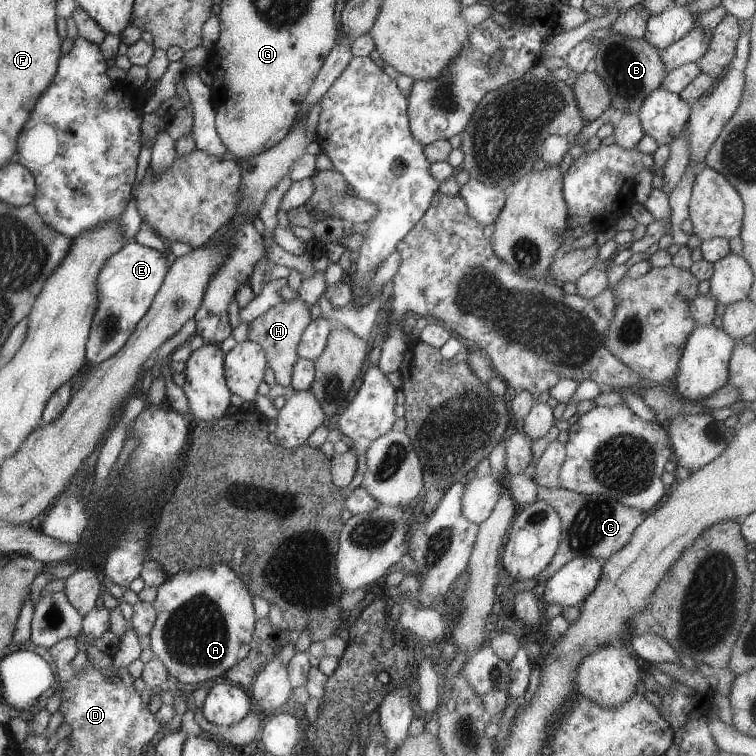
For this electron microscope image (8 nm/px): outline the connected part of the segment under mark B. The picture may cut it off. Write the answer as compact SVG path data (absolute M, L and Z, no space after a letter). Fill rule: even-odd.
M612 29L607 38L597 41L593 45L594 56L589 63L589 69L603 80L612 95L610 106L621 112L637 115L643 98L660 87L661 80L667 74L658 58L659 50L649 44L645 36L639 39L630 38Z

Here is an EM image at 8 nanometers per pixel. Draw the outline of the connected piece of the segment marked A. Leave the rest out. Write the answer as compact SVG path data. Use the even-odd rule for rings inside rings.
M215 564L205 570L193 570L193 572L181 570L175 576L167 577L156 589L157 597L151 603L156 611L156 620L148 633L151 641L150 649L154 657L159 658L165 666L168 674L175 678L177 684L203 684L207 680L223 675L247 656L255 634L256 619L252 598L247 594L241 580L227 566Z

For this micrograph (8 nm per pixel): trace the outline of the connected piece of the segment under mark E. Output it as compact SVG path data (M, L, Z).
M135 242L126 243L103 264L95 278L96 308L91 320L86 359L99 365L116 354L135 331L135 326L149 309L156 291L168 272L165 253Z

